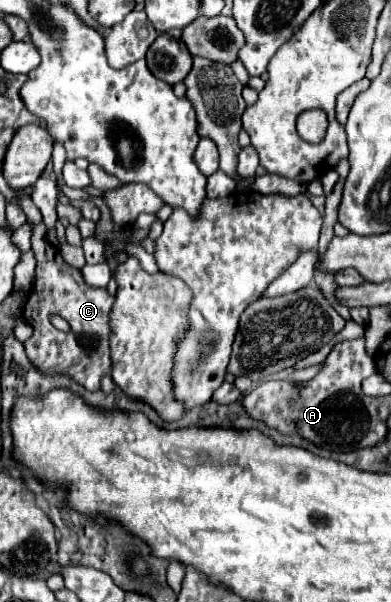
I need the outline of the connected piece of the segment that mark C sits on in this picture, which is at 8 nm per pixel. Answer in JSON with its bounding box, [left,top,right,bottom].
[24,222,114,392]

